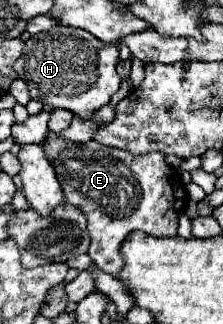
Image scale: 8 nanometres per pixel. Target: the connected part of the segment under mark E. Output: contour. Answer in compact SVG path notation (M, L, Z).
M47 134L49 142L43 144L47 158L51 158L57 178L63 186L65 200L79 206L87 214L91 246L89 256L93 262L113 278L123 270L121 244L131 232L145 232L151 236L171 238L177 236L179 216L189 200L179 172L171 168L161 152L131 154L119 148L107 148L99 142L75 144Z

